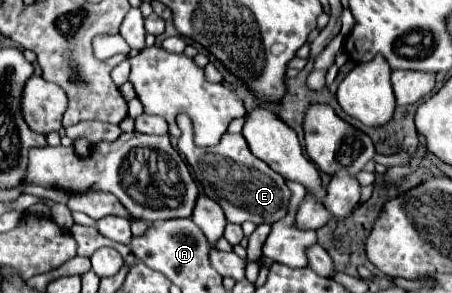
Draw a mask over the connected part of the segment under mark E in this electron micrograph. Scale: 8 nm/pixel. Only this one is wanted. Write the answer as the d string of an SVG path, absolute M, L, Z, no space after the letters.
M181 113L176 120L181 130L180 140L178 140L180 152L186 156L188 164L192 166L204 194L220 204L228 222L274 224L288 214L288 202L292 192L288 190L284 178L250 152L242 134L226 132L218 146L200 148L194 144L193 126L189 117Z

